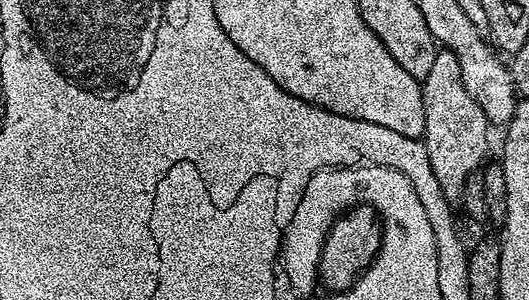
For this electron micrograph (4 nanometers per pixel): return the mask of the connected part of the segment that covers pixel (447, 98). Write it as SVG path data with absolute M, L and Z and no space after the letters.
M438 50L432 70L428 71L428 76L422 78L420 83L424 98L424 143L428 150L428 162L432 162L432 174L436 174L440 190L444 190L444 198L458 202L462 199L464 182L468 182L470 175L479 171L480 165L487 159L486 143L490 140L489 130L491 131L492 125L484 110L480 110L476 98L472 98L468 92L468 86L464 84L460 72L460 62L454 52Z

